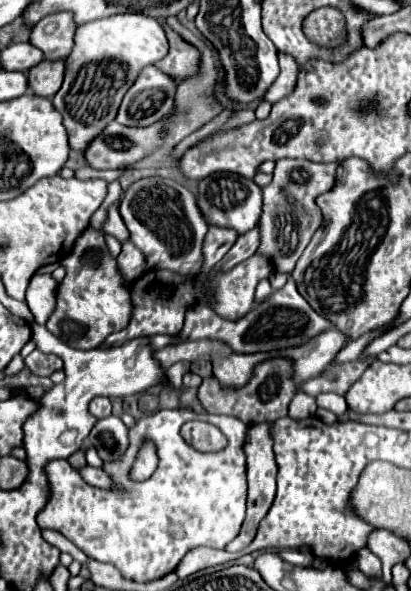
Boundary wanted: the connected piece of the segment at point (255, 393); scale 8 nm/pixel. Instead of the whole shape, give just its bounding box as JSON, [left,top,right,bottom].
[198,359,294,425]

